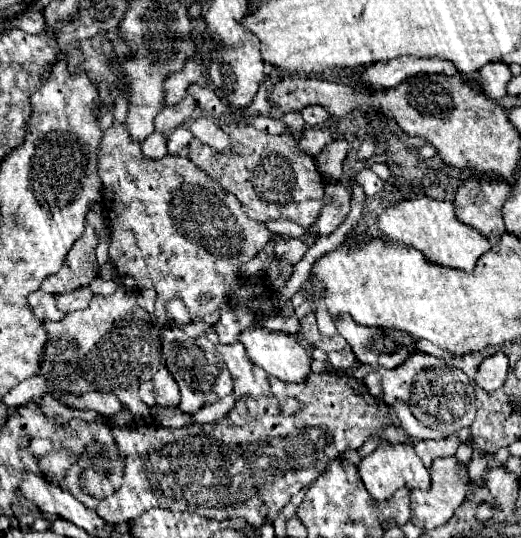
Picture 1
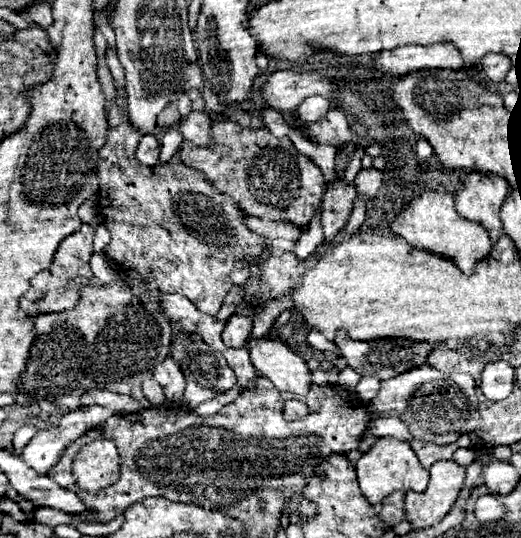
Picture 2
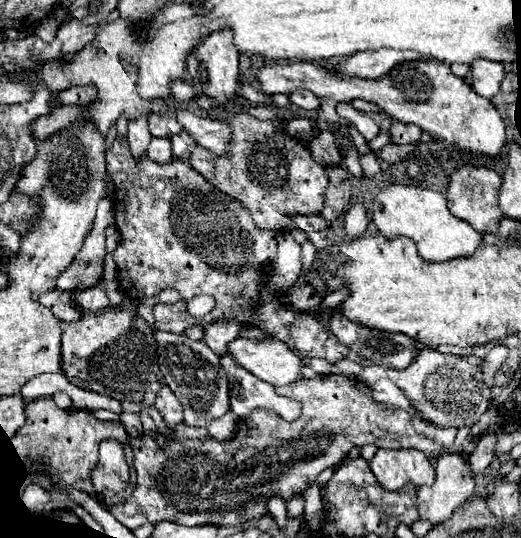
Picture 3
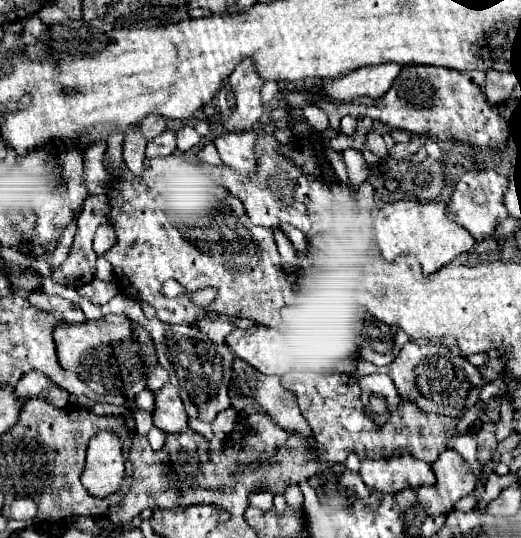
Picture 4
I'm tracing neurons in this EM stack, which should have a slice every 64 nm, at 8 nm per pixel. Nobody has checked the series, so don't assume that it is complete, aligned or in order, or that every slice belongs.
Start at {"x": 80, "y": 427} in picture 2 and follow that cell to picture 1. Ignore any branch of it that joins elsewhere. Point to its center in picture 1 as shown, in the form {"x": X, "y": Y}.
{"x": 40, "y": 448}

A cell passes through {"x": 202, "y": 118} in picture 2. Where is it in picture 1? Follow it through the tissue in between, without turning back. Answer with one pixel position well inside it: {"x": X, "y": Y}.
{"x": 204, "y": 129}

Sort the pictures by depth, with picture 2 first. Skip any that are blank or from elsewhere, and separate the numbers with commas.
2, 1, 3, 4

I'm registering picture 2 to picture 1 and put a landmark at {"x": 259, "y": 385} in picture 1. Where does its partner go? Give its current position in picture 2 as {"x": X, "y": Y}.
{"x": 258, "y": 388}

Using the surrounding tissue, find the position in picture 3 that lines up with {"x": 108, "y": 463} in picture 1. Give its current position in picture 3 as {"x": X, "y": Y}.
{"x": 118, "y": 466}

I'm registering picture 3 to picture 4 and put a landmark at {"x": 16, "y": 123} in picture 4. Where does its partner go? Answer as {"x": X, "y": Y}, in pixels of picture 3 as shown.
{"x": 33, "y": 125}

